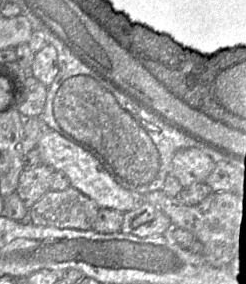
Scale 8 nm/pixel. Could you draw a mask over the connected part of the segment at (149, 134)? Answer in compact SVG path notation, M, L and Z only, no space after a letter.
M52 32L43 33L49 44L57 51L59 72L47 88L45 107L40 117L42 123L46 128L58 132L68 140L93 153L121 187L137 197L142 197L144 194L152 191L162 190L166 177L171 174L171 164L174 155L184 149L200 149L214 163L228 161L228 159L223 159L218 154L200 146L191 138L183 135L153 111L120 94L81 63L63 43L61 44L54 39Z

